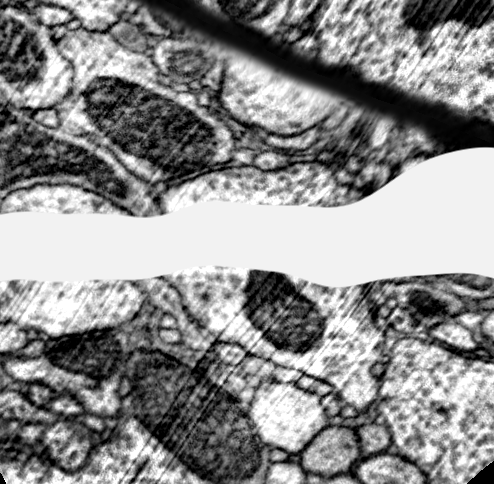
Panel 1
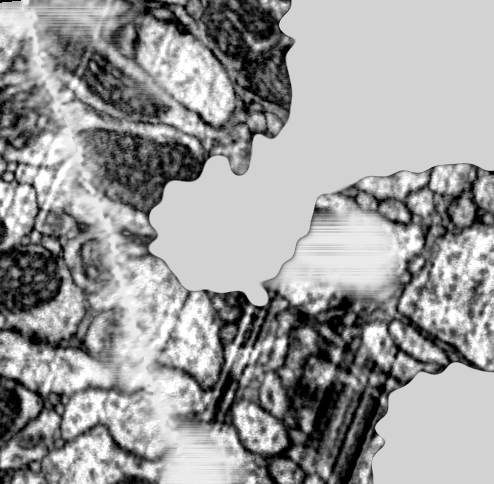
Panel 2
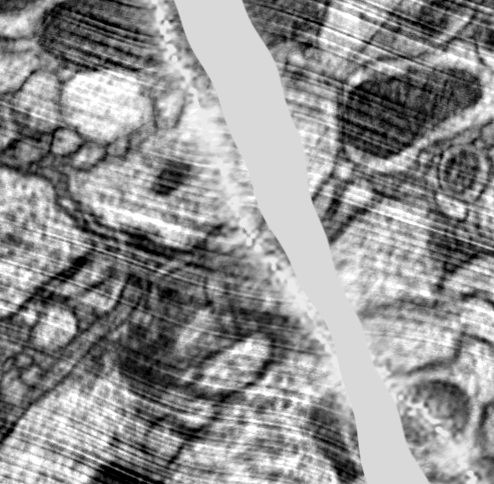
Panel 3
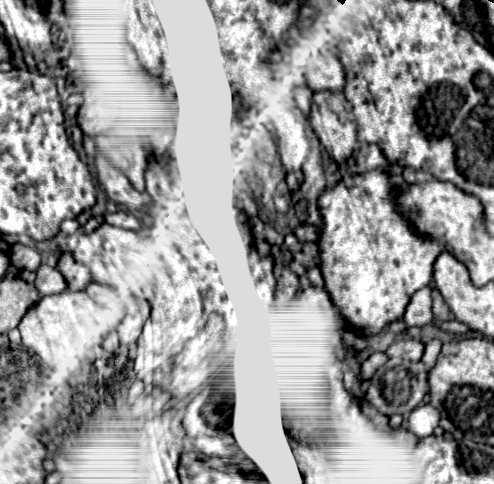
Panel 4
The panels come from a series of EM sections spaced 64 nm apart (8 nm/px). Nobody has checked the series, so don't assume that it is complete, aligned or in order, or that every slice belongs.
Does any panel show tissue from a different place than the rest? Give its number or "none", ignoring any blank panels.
none

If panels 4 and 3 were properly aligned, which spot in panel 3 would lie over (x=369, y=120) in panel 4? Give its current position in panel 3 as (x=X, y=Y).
(x=265, y=386)

